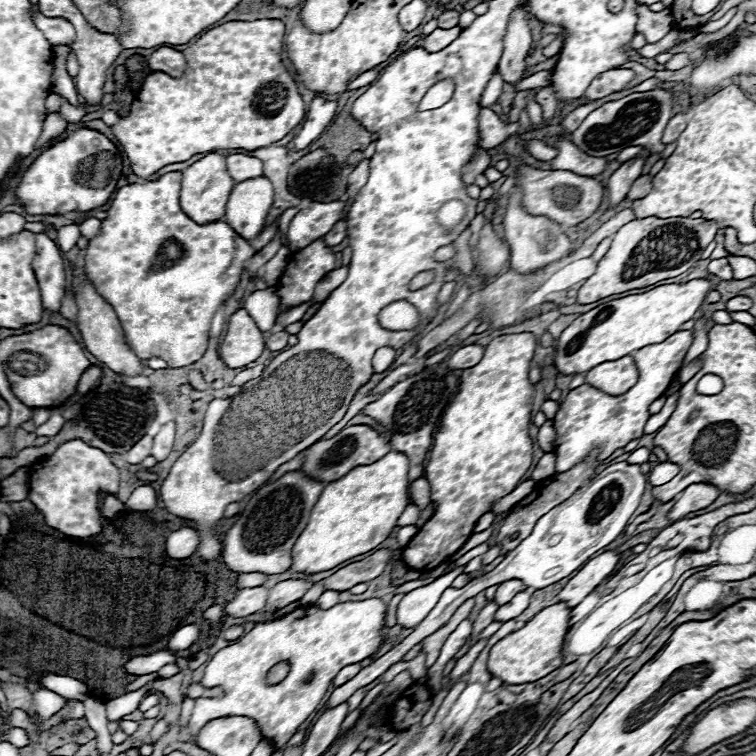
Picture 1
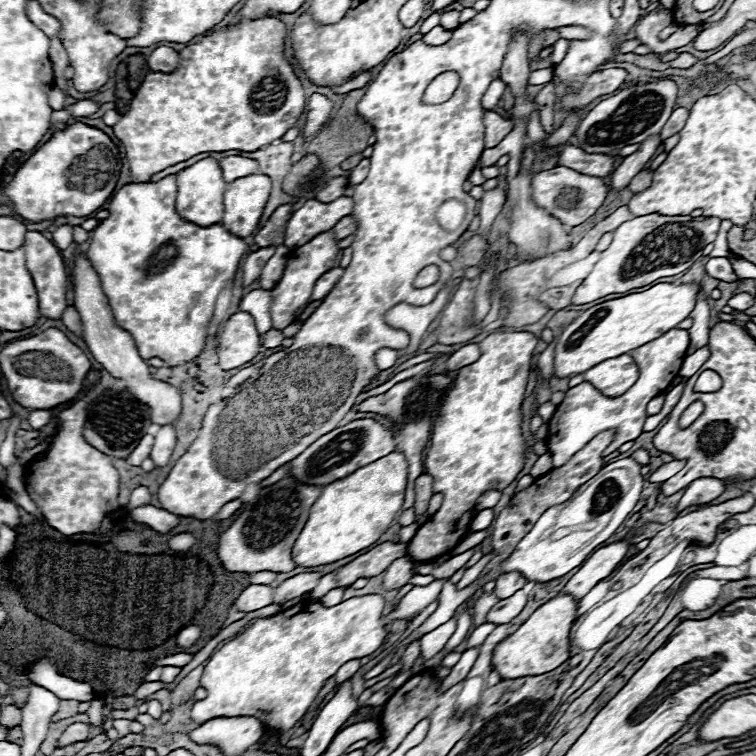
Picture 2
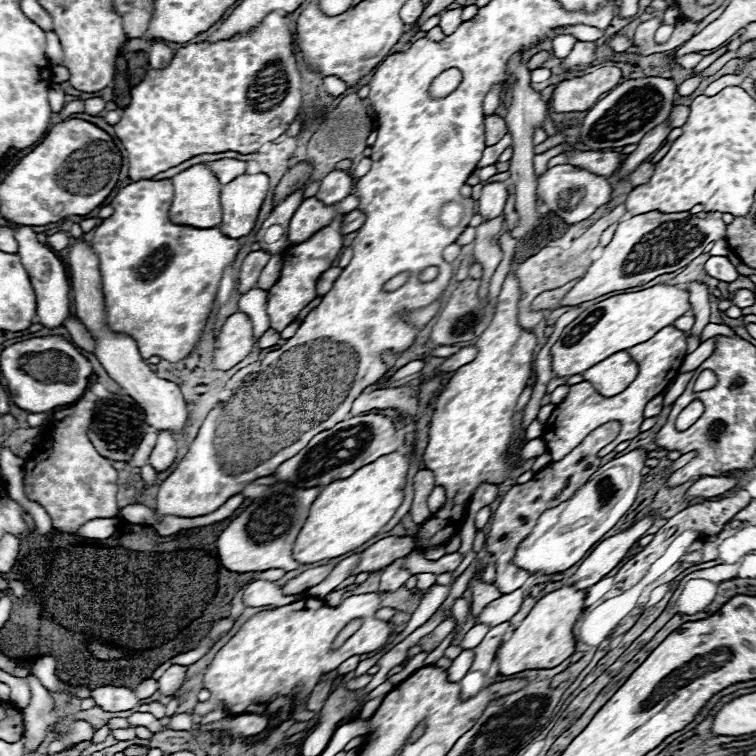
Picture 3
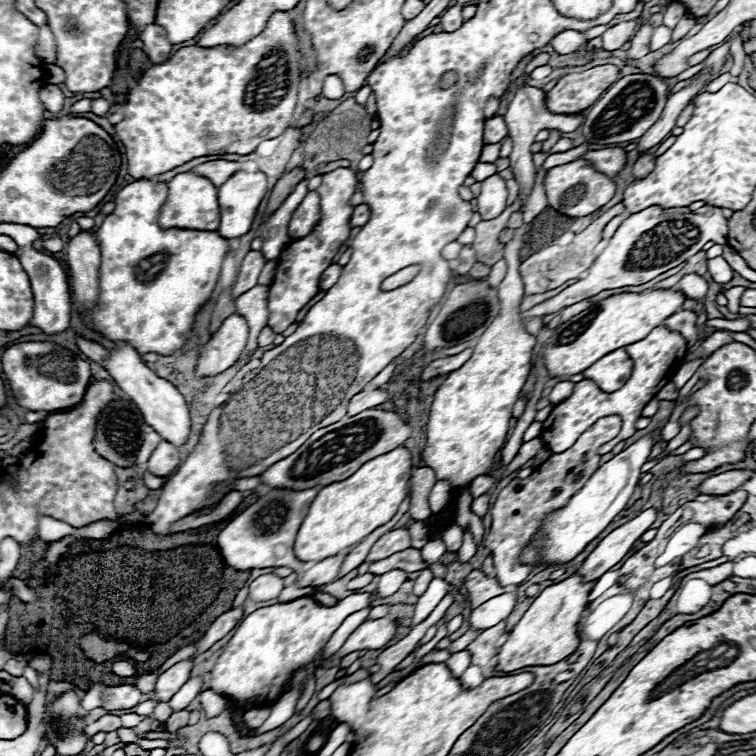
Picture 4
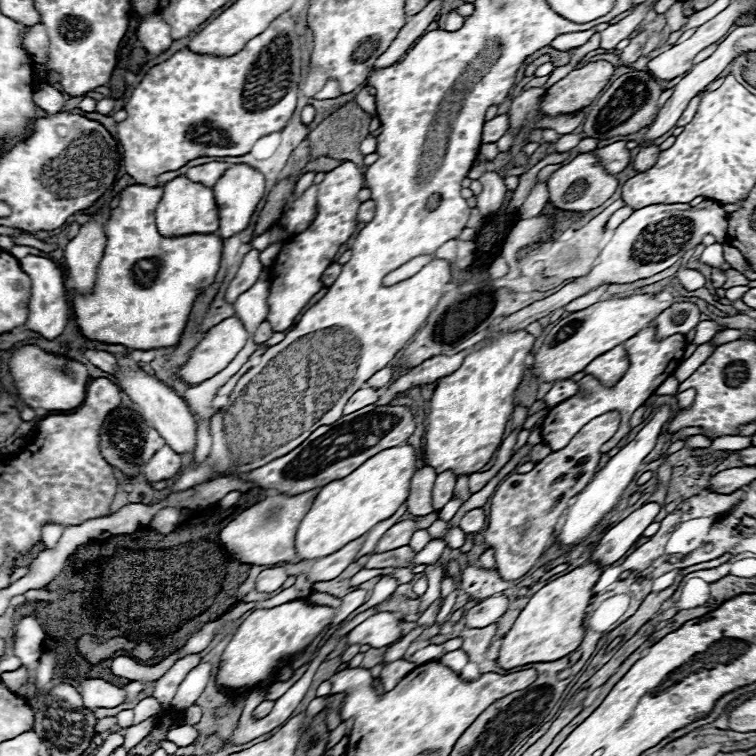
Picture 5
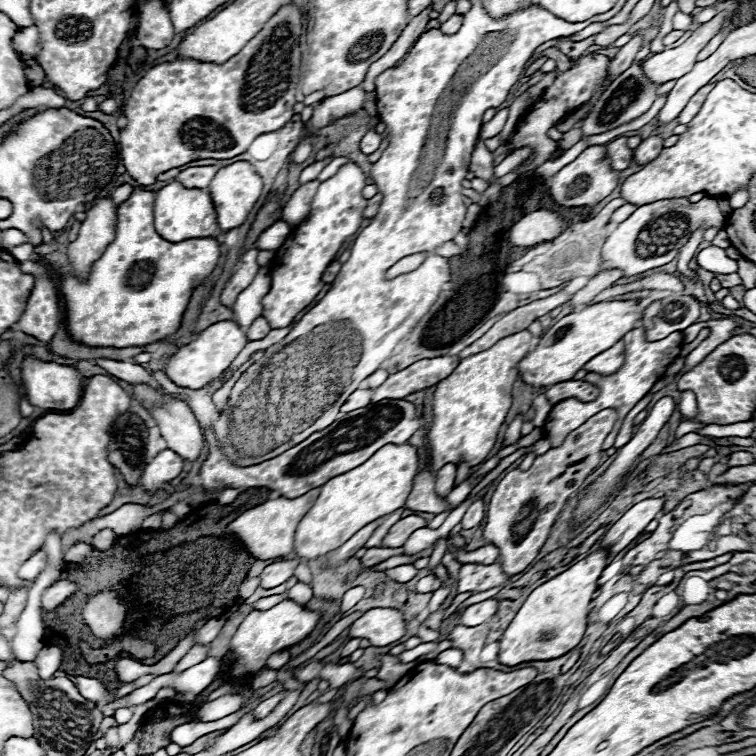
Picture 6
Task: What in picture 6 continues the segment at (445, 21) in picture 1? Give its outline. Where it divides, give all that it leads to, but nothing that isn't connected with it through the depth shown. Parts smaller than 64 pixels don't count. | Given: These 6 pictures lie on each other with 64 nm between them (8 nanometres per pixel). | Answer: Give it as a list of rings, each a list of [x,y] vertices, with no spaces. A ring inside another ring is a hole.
[[[452,14],[452,16],[440,26],[440,30],[442,30],[444,34],[454,34],[454,32],[458,32],[460,24],[462,24],[462,16],[460,16],[460,14]]]

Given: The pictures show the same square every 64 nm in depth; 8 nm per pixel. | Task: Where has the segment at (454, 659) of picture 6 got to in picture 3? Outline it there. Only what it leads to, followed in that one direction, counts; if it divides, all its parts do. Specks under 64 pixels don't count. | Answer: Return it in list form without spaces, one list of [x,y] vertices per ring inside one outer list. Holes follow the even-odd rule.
[[[464,650],[464,652],[452,662],[452,666],[448,668],[450,682],[458,682],[460,676],[464,676],[464,674],[470,670],[472,662],[474,662],[474,650]]]

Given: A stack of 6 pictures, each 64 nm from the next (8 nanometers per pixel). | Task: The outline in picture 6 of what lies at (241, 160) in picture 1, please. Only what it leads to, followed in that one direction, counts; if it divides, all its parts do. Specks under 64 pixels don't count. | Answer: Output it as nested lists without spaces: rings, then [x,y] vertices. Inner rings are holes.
[[[194,166],[180,172],[174,180],[180,180],[186,188],[208,188],[218,170],[220,166]]]

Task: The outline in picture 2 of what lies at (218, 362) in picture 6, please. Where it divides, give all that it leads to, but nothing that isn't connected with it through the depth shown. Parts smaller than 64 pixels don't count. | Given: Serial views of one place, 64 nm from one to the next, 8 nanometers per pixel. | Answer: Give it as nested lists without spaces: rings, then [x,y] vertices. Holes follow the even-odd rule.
[[[236,312],[224,326],[224,332],[218,338],[218,358],[224,370],[238,368],[250,362],[262,348],[260,334],[254,326],[254,320],[246,312]]]

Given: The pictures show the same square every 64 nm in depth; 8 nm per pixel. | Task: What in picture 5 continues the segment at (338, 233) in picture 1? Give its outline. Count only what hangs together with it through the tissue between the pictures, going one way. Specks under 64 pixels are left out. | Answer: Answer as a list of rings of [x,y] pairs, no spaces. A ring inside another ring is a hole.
[[[374,200],[362,202],[362,204],[360,204],[360,208],[358,208],[358,216],[356,216],[356,220],[366,224],[368,220],[372,220],[372,216],[374,216]]]

